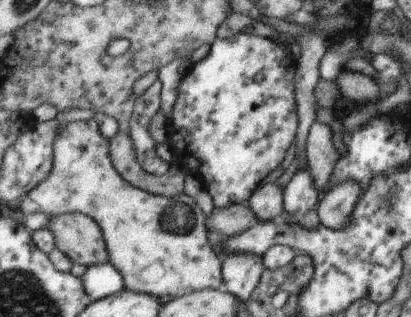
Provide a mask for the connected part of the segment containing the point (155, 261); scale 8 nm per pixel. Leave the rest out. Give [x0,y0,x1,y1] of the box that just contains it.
[16,118,222,300]

